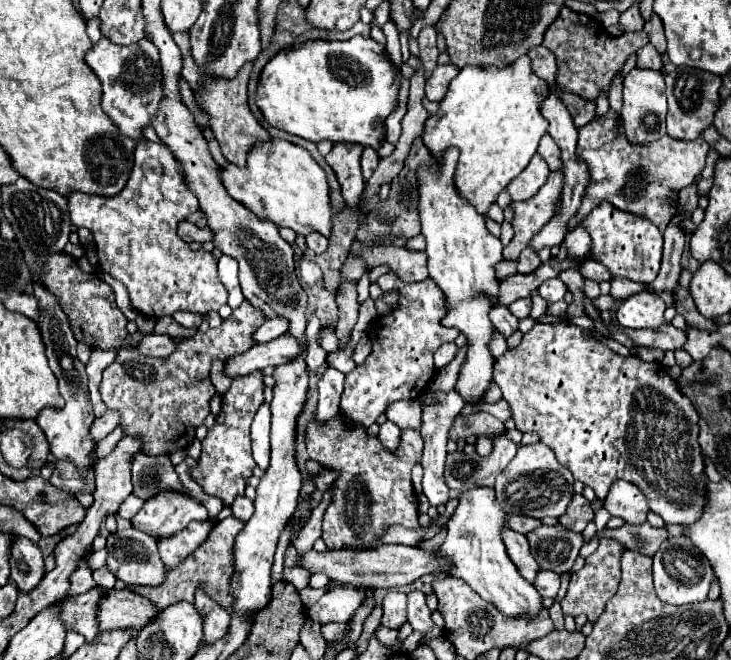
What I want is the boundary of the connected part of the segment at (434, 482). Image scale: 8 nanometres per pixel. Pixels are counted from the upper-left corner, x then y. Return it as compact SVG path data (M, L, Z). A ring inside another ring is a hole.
M456 390L454 392L434 392L434 394L428 394L428 398L426 398L426 406L422 412L422 428L420 428L422 438L424 438L422 492L426 494L426 498L430 500L432 506L440 506L440 504L446 504L450 500L450 496L448 496L450 488L446 486L446 480L444 480L446 442L448 442L448 430L464 406L466 406L466 400L462 400L462 396Z

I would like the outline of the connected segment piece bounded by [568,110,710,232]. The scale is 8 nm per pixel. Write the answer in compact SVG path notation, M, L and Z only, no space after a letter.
M614 110L582 126L578 134L578 154L590 168L590 188L586 188L586 196L582 198L582 206L576 218L568 224L570 230L586 214L590 214L590 210L598 202L608 200L624 212L650 218L664 232L674 216L674 200L678 198L678 192L696 182L706 166L706 156L710 150L710 146L702 138L674 140L668 134L662 140L650 144L632 144L624 136L620 116Z

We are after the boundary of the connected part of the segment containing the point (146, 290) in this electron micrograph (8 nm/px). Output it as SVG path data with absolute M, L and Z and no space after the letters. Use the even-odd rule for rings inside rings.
M148 138L138 140L136 150L134 150L132 176L126 188L118 196L102 198L102 196L88 196L82 192L74 192L68 196L68 204L70 204L72 224L88 228L94 236L100 270L120 280L128 288L130 302L142 316L162 318L162 316L172 316L178 310L196 312L196 314L206 316L208 312L218 310L220 306L226 304L228 292L222 286L222 282L218 280L216 260L212 258L212 254L204 250L192 252L188 244L176 232L178 224L188 214L198 212L198 200L186 188L182 170L178 168L178 162L174 160L172 152L164 144L150 142Z

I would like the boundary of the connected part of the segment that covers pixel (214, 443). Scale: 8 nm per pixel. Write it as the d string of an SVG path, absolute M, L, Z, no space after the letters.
M260 370L234 378L230 390L222 396L222 412L216 418L216 426L208 430L208 436L202 442L198 466L190 468L190 474L204 488L204 492L222 498L226 506L230 506L238 494L244 494L246 480L252 476L252 470L256 466L250 446L250 424L256 410L264 402L264 388L266 386Z

